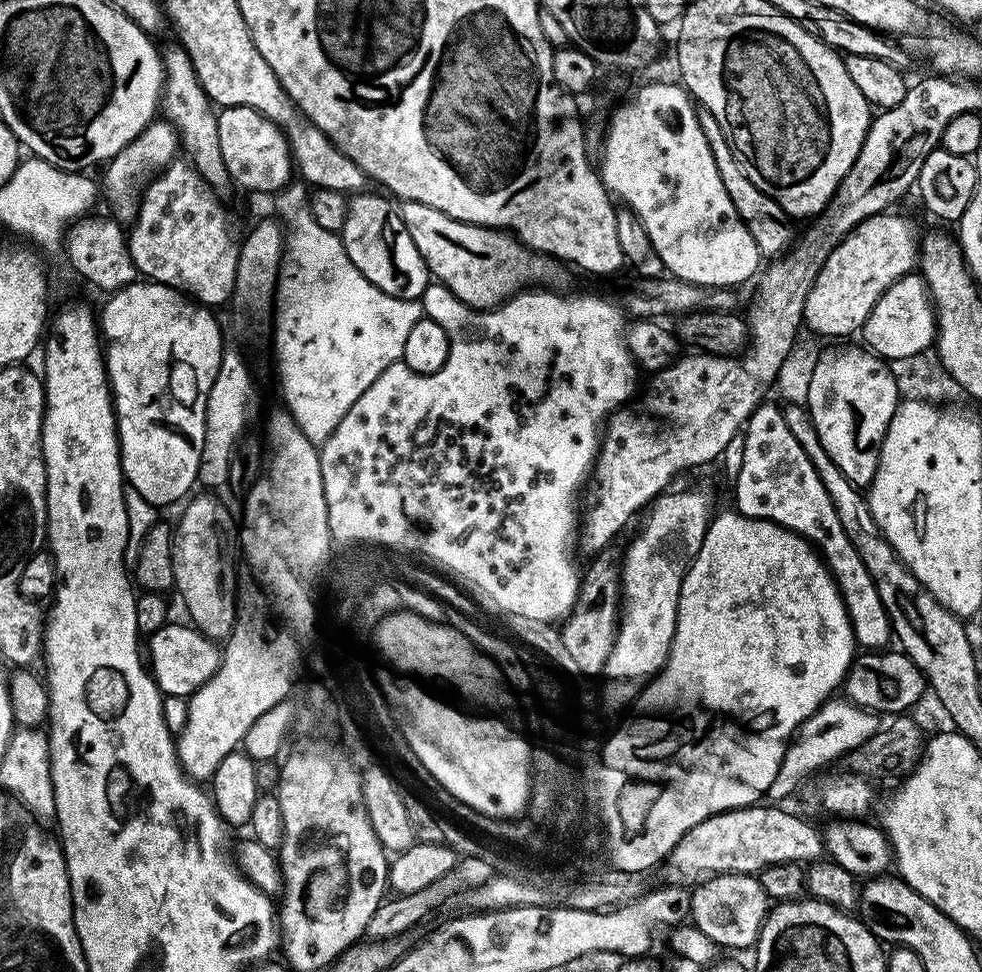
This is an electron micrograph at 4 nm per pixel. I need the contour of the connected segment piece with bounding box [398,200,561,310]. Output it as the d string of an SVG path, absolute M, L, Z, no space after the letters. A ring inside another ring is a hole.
M400 200L400 217L426 262L431 279L445 284L463 304L487 310L509 300L525 286L536 286L539 280L556 280L561 265L551 256L524 247L515 236L499 228L467 224L434 210L422 202Z

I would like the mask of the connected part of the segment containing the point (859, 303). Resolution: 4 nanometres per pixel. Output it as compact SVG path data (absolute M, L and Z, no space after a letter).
M891 211L880 212L877 216L866 218L834 246L830 258L826 258L826 266L818 270L818 278L810 290L810 298L806 298L804 307L804 324L812 327L820 336L848 336L851 332L859 333L863 329L866 318L870 318L870 310L882 298L882 294L898 278L909 275L918 264L918 236L916 228L904 216L892 216Z

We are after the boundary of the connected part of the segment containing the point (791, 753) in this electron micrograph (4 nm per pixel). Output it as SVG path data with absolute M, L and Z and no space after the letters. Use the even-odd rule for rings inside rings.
M830 698L817 712L810 714L810 718L802 722L799 732L789 743L782 766L767 793L773 801L784 802L782 800L799 786L800 780L806 779L811 772L816 772L835 760L843 761L848 753L866 743L878 730L877 713L868 712L847 698L836 699Z

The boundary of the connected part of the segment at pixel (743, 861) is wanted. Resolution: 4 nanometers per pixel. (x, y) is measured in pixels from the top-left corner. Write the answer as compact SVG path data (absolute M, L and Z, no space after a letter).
M755 804L745 808L732 809L728 812L720 812L718 815L708 816L698 825L692 827L677 842L671 852L664 868L664 880L667 884L680 887L693 887L701 880L711 875L737 874L753 875L758 874L776 864L810 864L819 861L824 851L823 835L818 828L814 828L802 817L788 812L782 806L776 804Z

